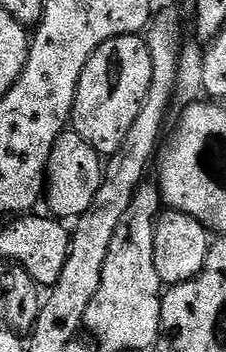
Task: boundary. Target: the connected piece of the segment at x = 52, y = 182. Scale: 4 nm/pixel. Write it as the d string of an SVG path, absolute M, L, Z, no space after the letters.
M68 129L57 137L53 145L53 153L47 162L47 178L45 180L45 207L54 218L60 221L74 221L84 215L93 205L93 197L97 197L97 189L101 189L104 160L99 152L85 141L73 129Z

